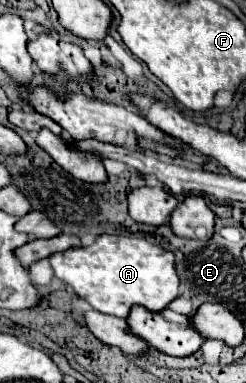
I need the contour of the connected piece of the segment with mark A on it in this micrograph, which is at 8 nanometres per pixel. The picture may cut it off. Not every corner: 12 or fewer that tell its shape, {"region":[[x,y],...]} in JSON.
{"region":[[102,235],[48,259],[96,311],[180,295],[174,255]]}

